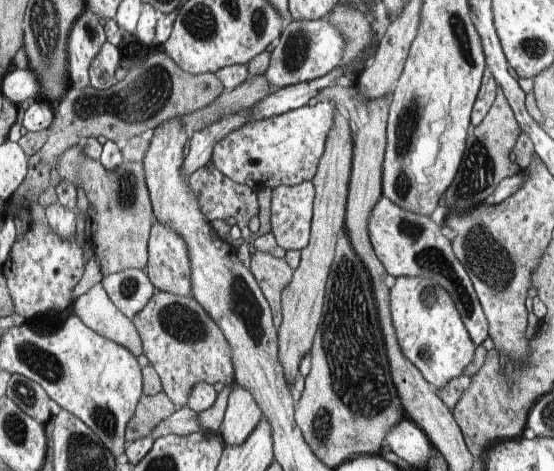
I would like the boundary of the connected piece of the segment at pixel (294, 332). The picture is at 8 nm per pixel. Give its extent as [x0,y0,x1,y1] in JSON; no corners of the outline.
[279,110,351,387]

